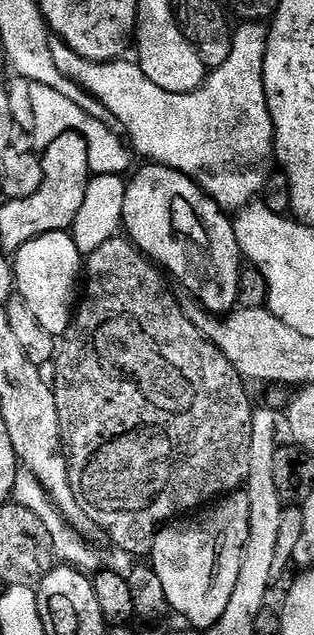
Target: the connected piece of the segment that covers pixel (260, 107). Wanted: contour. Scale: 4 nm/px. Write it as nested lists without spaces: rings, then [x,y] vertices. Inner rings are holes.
[[[240,23],[231,33],[229,58],[221,62],[219,68],[210,69],[203,84],[191,93],[170,93],[163,90],[142,73],[134,59],[81,58],[81,54],[70,48],[62,36],[52,35],[49,51],[53,54],[53,66],[57,66],[57,70],[61,70],[65,78],[73,78],[73,82],[77,82],[89,94],[99,99],[101,106],[105,106],[107,116],[122,129],[130,147],[138,155],[140,152],[145,158],[144,161],[163,164],[166,168],[189,176],[198,188],[202,188],[208,196],[212,196],[219,203],[220,208],[238,210],[247,207],[262,193],[265,182],[271,177],[277,164],[275,127],[269,114],[269,102],[265,98],[263,77],[267,34],[268,29],[262,23]]]

